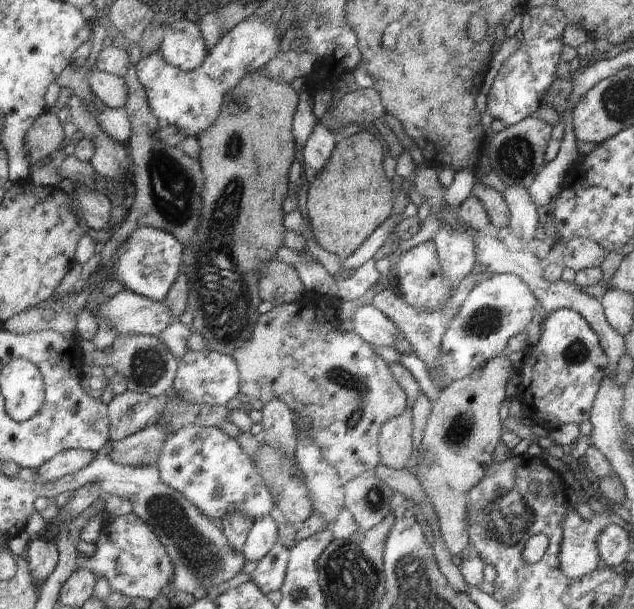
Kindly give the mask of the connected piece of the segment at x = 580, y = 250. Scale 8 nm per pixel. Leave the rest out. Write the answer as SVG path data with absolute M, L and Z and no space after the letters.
M585 238L569 239L562 249L560 264L573 272L590 267L599 267L607 255L601 245Z

